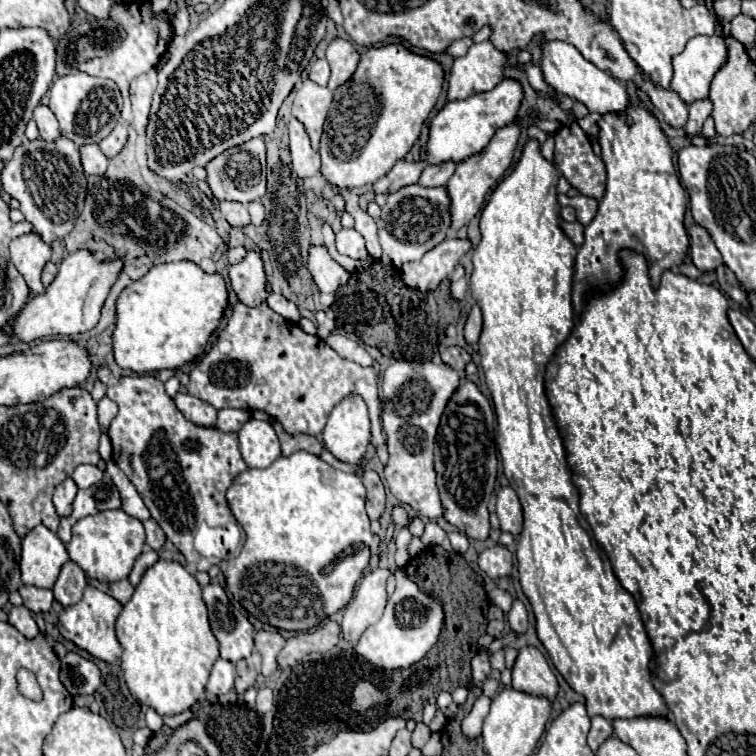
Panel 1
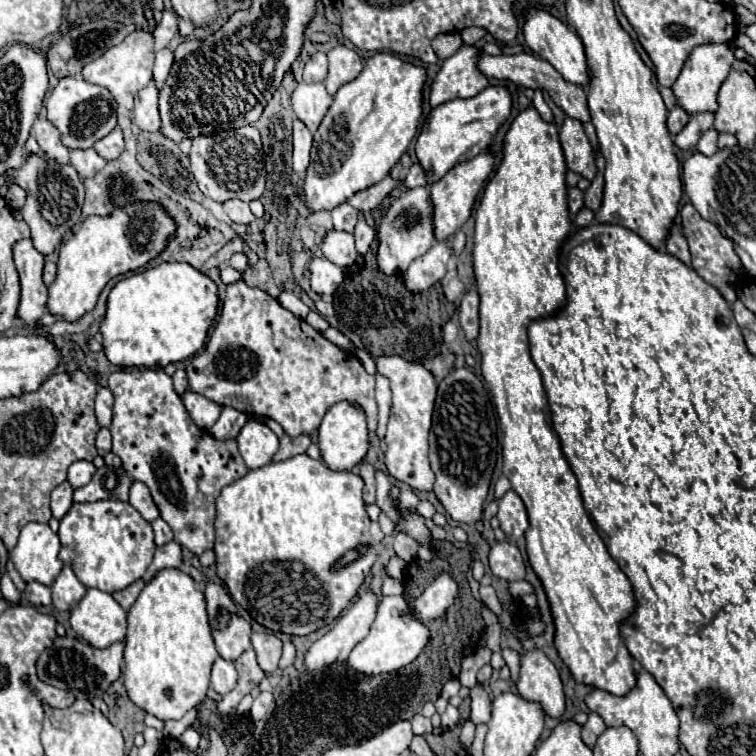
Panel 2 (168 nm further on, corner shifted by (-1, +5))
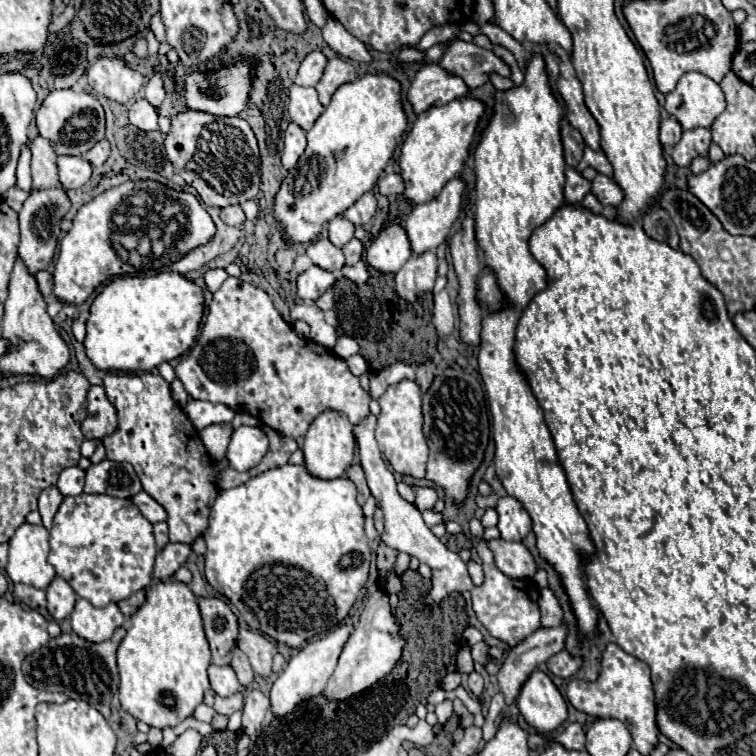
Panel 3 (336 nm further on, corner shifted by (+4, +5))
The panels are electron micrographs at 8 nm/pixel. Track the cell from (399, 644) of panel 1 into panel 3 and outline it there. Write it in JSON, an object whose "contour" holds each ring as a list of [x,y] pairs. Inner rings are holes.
{"contour":[[[376,591],[368,597],[366,607],[360,615],[360,623],[354,629],[354,633],[348,637],[348,643],[344,645],[344,651],[340,653],[336,671],[328,679],[328,685],[324,689],[324,697],[330,701],[344,701],[352,695],[358,695],[360,691],[372,687],[376,681],[384,679],[394,665],[400,661],[404,649],[404,639],[400,635],[400,627],[394,621],[388,605],[388,595],[384,591]]]}

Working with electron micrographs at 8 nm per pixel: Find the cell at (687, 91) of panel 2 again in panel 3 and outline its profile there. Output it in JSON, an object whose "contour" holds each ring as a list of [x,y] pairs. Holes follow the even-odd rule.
{"contour":[[[686,73],[676,89],[666,95],[664,109],[676,117],[684,131],[710,127],[724,111],[726,101],[720,85],[702,73]]]}

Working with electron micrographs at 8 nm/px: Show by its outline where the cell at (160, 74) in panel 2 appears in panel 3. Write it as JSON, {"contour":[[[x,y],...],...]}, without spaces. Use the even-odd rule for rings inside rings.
{"contour":[[[152,71],[146,87],[144,87],[144,99],[150,101],[154,107],[160,107],[160,103],[164,101],[166,91],[164,91],[164,81],[160,79],[160,75],[156,71]]]}

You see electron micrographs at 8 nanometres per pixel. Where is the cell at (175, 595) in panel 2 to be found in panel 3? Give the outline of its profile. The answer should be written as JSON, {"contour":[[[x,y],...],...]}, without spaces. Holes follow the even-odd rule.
{"contour":[[[176,581],[152,585],[148,589],[144,605],[130,617],[128,633],[118,647],[120,677],[118,691],[122,709],[128,711],[134,719],[150,727],[158,727],[158,729],[176,727],[184,719],[192,717],[194,709],[202,703],[204,691],[210,689],[208,675],[206,675],[208,665],[210,665],[210,651],[208,651],[208,641],[194,593],[188,589],[188,585]]]}

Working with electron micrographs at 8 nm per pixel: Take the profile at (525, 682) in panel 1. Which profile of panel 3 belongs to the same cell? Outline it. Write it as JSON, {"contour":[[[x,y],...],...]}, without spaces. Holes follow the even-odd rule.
{"contour":[[[534,671],[524,683],[518,695],[518,709],[538,733],[554,733],[568,717],[564,697],[542,671]]]}

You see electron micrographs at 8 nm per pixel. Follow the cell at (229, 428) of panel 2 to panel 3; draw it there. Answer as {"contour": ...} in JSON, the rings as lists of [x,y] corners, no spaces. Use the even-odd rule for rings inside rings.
{"contour":[[[216,423],[216,425],[208,425],[206,429],[200,431],[200,441],[204,443],[204,447],[212,455],[212,459],[224,459],[228,443],[230,443],[230,435],[232,435],[230,423]]]}

